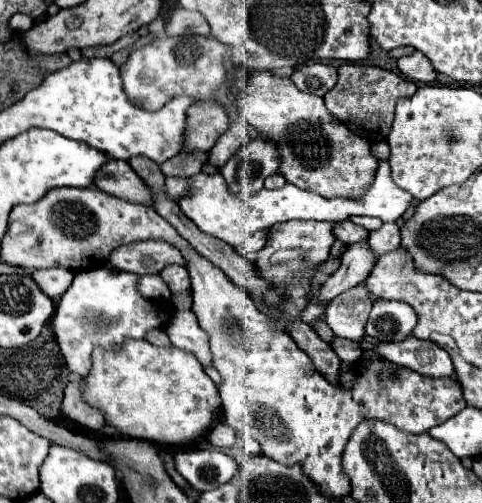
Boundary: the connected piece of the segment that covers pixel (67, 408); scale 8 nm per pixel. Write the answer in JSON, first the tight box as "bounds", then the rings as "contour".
{"bounds":[62,379,106,431],"contour":[[[82,379],[70,381],[66,385],[66,389],[64,389],[66,395],[64,395],[64,403],[62,403],[62,415],[68,417],[70,421],[76,421],[78,425],[82,425],[88,431],[100,431],[106,425],[106,419],[102,417],[100,409],[94,409],[84,401],[82,389],[84,389]]]}

